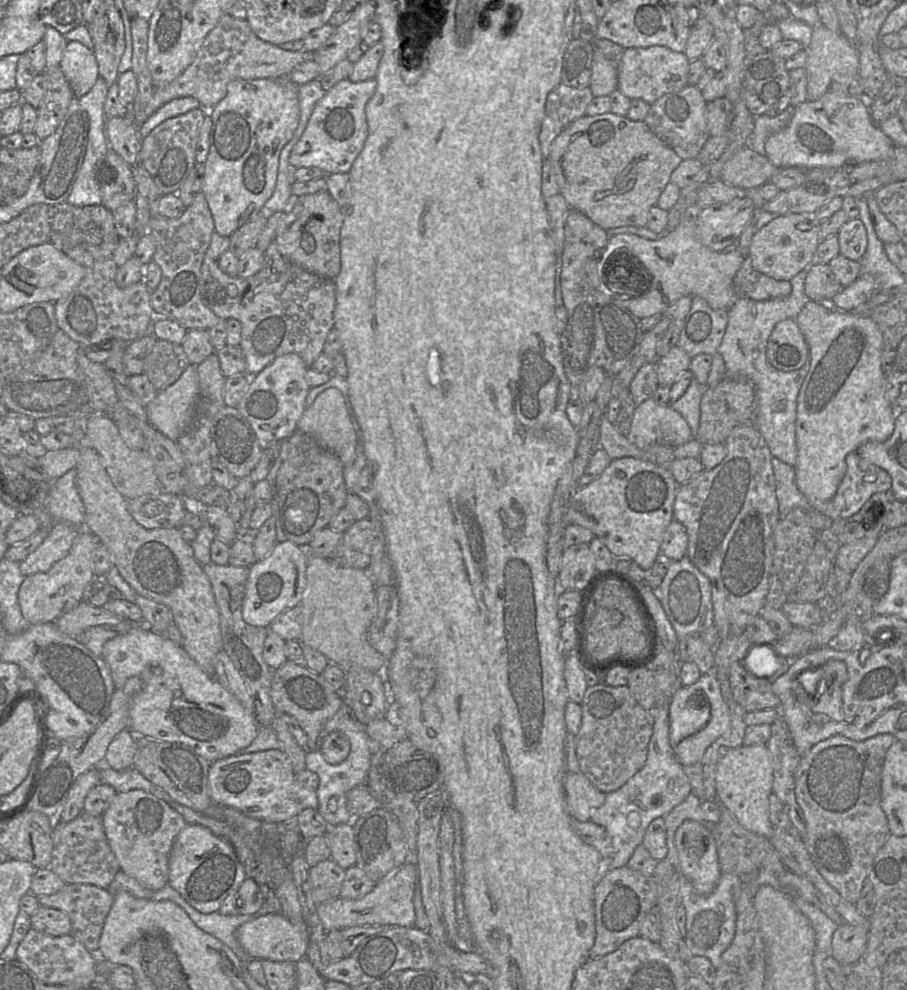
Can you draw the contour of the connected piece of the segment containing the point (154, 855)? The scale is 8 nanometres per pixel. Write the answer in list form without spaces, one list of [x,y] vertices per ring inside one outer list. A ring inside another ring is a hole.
[[[137,789],[117,793],[101,817],[120,870],[149,890],[156,891],[166,886],[169,855],[176,836],[187,825],[184,817],[153,793]]]

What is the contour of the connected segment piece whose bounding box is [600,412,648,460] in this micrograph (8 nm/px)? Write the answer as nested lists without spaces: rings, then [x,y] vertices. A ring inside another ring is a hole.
[[[603,414],[600,423],[600,446],[611,460],[633,457],[641,460],[648,460],[643,450],[631,444],[625,436],[622,436]]]

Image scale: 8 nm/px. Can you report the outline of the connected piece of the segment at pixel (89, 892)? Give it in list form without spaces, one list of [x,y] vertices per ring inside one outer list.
[[[66,884],[60,891],[54,894],[36,897],[41,906],[65,912],[72,923],[71,934],[89,951],[95,954],[98,953],[100,935],[114,901],[114,895],[108,889],[91,884]]]

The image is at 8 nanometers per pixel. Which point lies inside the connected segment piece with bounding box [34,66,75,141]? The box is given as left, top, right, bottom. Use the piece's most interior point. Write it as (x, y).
(58, 94)

